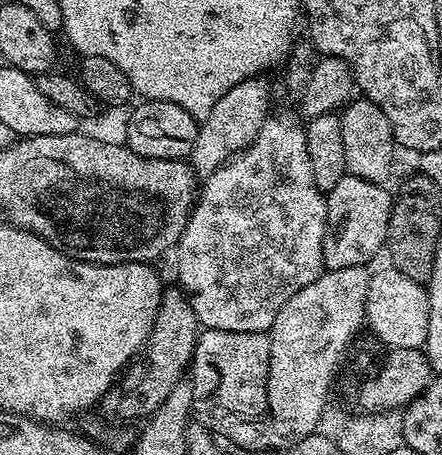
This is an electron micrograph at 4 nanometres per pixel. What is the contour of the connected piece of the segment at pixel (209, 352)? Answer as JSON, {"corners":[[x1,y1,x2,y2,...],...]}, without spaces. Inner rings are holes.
{"corners":[[201,329,192,353,190,380,202,382,202,362,216,362,220,374,226,376,226,390,234,398,238,410,255,413,264,406,264,377,270,372,270,340,265,332,226,332]]}

